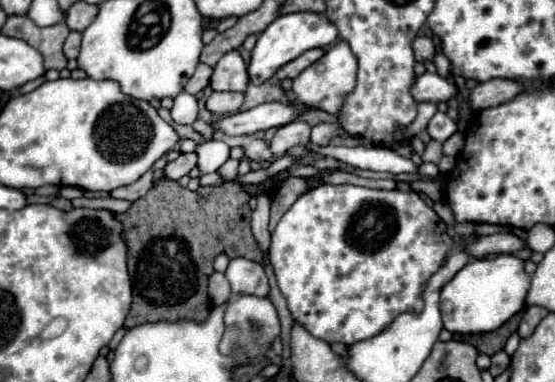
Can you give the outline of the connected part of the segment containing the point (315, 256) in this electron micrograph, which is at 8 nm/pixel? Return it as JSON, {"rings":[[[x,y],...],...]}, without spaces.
{"rings":[[[320,184],[316,188],[312,188],[310,192],[306,192],[304,196],[300,196],[290,208],[288,212],[282,216],[282,220],[278,222],[276,230],[272,232],[272,244],[270,244],[270,262],[278,280],[278,288],[282,292],[282,296],[286,298],[288,310],[292,312],[292,318],[296,322],[300,322],[312,336],[326,340],[326,342],[344,342],[344,344],[354,344],[366,338],[372,338],[376,334],[380,334],[380,330],[384,330],[398,314],[404,312],[420,312],[422,310],[422,290],[428,282],[428,278],[444,264],[448,252],[452,250],[454,240],[448,236],[446,232],[446,224],[442,222],[442,218],[424,202],[424,198],[416,192],[402,192],[402,190],[374,190],[374,188],[362,188],[362,186],[352,186],[352,184],[342,184],[342,186],[332,186],[332,184]]]}

